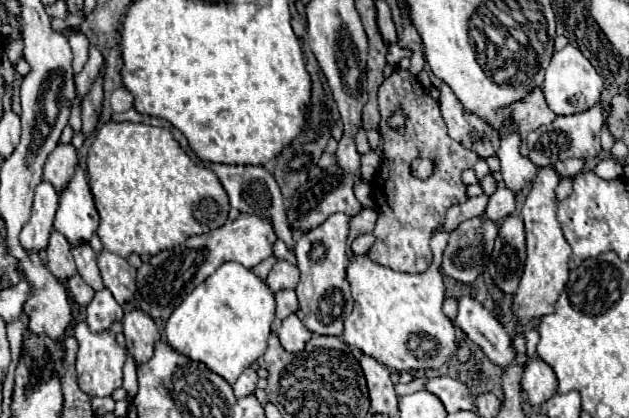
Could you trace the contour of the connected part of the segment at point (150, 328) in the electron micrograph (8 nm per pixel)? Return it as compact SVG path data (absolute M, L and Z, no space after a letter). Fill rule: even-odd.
M129 311L123 317L123 335L127 339L127 351L133 357L135 365L143 365L143 361L151 359L155 351L155 341L161 339L161 333L155 321L143 311Z

